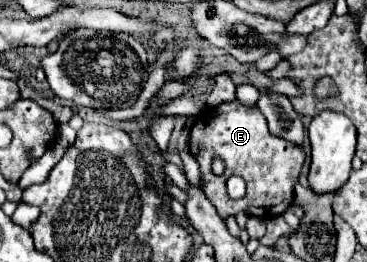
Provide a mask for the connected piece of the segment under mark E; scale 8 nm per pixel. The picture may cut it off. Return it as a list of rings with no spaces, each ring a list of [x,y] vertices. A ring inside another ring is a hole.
[[[234,100],[216,108],[208,106],[200,114],[202,116],[196,118],[196,126],[192,126],[190,130],[190,150],[204,172],[204,192],[208,200],[216,206],[218,214],[226,220],[236,212],[246,212],[258,218],[272,218],[286,212],[294,200],[294,186],[304,164],[304,150],[272,136],[268,132],[264,114],[256,106],[248,108]],[[214,158],[220,158],[226,164],[224,174],[220,176],[212,172]],[[232,174],[242,176],[246,180],[246,196],[240,200],[232,200],[226,192],[226,180]]]

